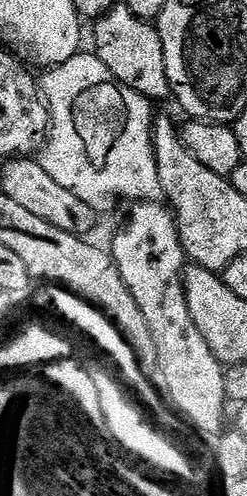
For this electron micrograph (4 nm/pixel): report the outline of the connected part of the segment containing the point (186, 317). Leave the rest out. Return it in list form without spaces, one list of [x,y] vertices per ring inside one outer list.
[[[134,202],[126,223],[114,234],[108,245],[108,253],[113,258],[124,284],[128,284],[128,292],[132,292],[132,300],[140,304],[140,312],[144,312],[144,320],[148,320],[148,332],[152,332],[152,340],[156,344],[157,371],[161,372],[167,397],[171,405],[199,433],[209,436],[219,435],[224,429],[224,414],[228,401],[225,394],[224,363],[208,348],[208,340],[196,328],[196,320],[192,320],[192,312],[188,312],[186,299],[186,279],[184,277],[188,265],[186,250],[178,235],[178,222],[169,205],[162,202]]]

